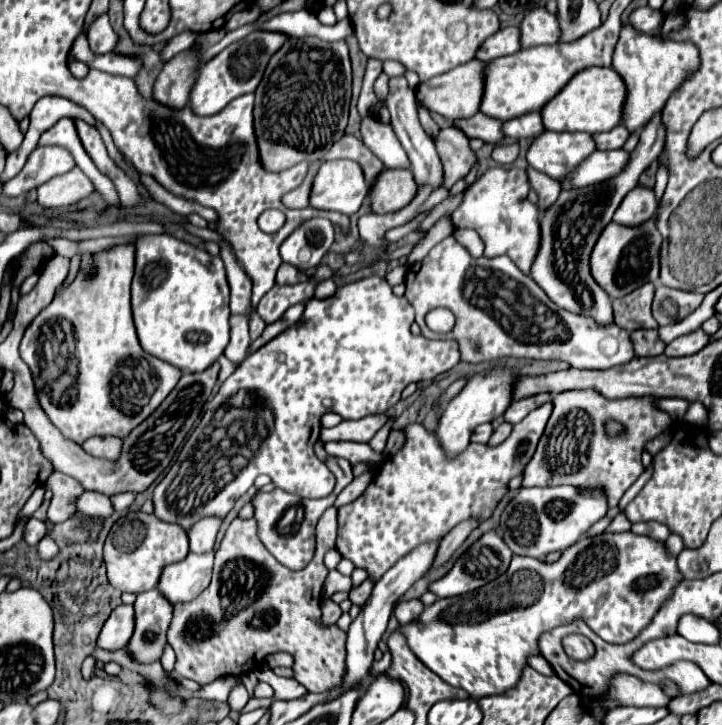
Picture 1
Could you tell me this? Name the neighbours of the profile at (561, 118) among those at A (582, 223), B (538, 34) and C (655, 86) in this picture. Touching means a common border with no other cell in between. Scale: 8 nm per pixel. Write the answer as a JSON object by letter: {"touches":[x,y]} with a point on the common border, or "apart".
{"A":"apart","B":"apart","C":{"touches":[622,102]}}

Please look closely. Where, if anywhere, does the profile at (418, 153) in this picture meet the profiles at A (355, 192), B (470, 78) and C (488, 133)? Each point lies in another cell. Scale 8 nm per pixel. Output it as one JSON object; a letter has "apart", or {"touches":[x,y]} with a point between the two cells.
{"A":"apart","B":{"touches":[415,96]},"C":"apart"}

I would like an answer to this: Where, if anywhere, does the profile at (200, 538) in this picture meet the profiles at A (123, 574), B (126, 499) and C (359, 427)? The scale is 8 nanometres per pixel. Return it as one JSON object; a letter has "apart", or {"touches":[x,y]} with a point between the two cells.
{"A":{"touches":[188,540]},"B":"apart","C":"apart"}

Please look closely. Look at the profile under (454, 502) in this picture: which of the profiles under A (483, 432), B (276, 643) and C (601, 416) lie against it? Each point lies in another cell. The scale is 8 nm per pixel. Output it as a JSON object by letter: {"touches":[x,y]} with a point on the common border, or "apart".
{"A":{"touches":[478,443]},"B":{"touches":[337,528]},"C":{"touches":[540,437]}}

